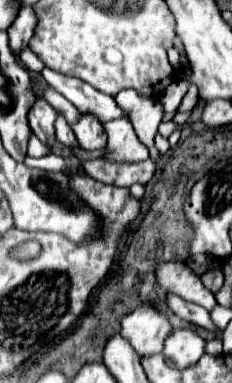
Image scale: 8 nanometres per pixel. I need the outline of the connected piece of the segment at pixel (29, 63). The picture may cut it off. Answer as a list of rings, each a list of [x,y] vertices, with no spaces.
[[[26,47],[21,51],[19,60],[30,72],[40,73],[45,67],[44,63],[29,47]]]

